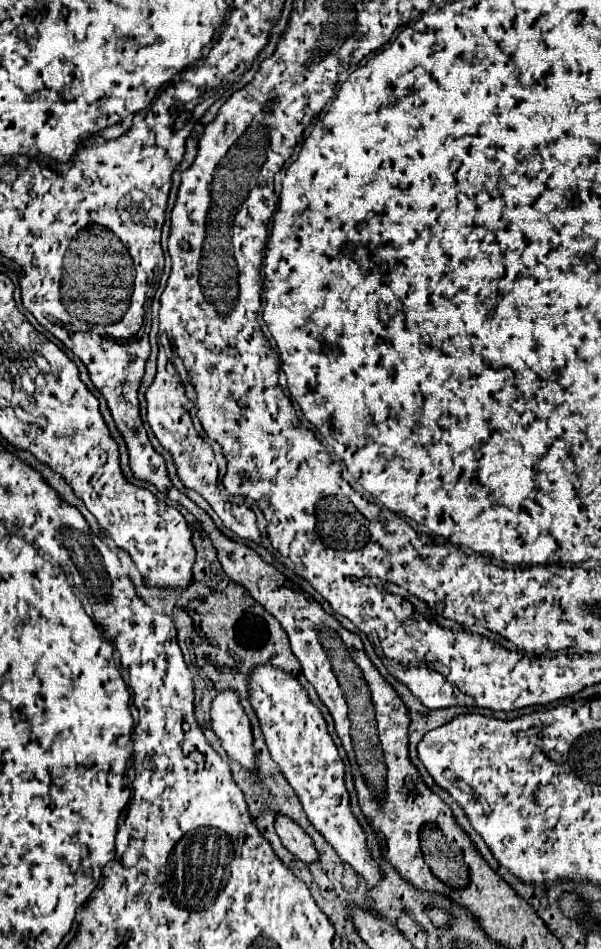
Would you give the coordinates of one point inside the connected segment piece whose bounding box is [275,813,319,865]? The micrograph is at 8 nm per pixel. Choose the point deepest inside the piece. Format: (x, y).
(294, 838)

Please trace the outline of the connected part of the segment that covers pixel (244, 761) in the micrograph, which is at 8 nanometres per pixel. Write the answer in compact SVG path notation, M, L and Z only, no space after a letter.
M225 691L215 697L211 707L211 727L231 759L243 767L255 767L251 725L243 707L239 705L237 693Z

